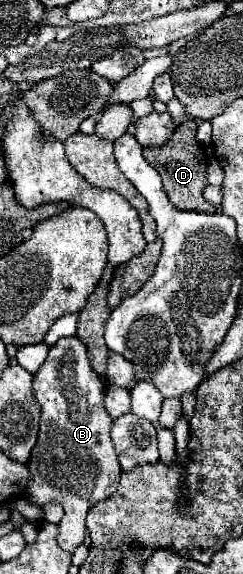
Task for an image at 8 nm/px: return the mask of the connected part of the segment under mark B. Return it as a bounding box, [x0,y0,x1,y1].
[25,336,121,552]

